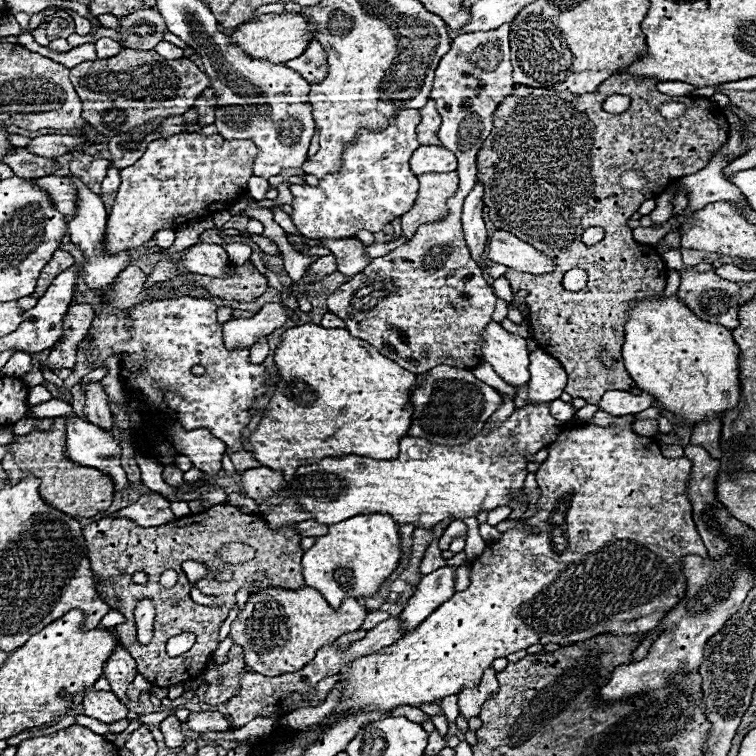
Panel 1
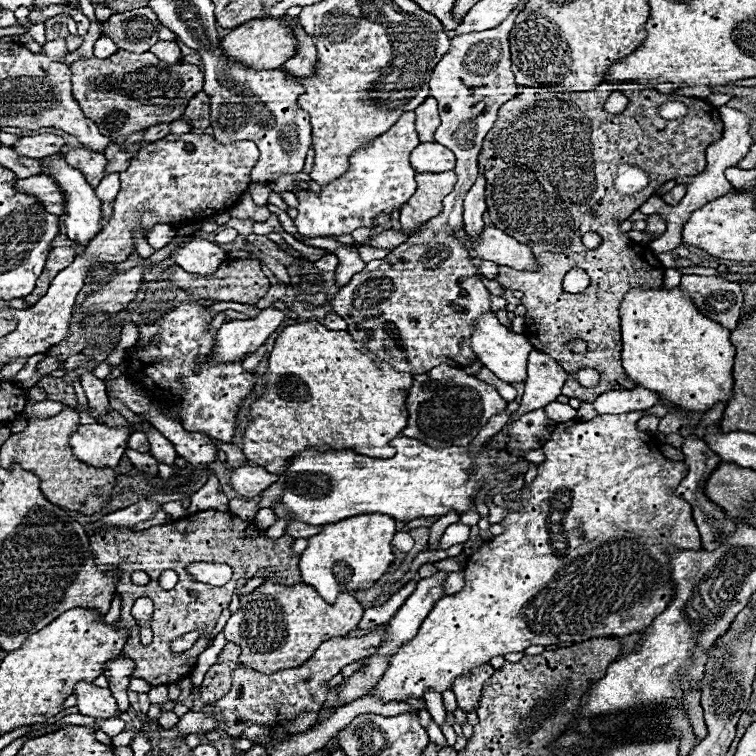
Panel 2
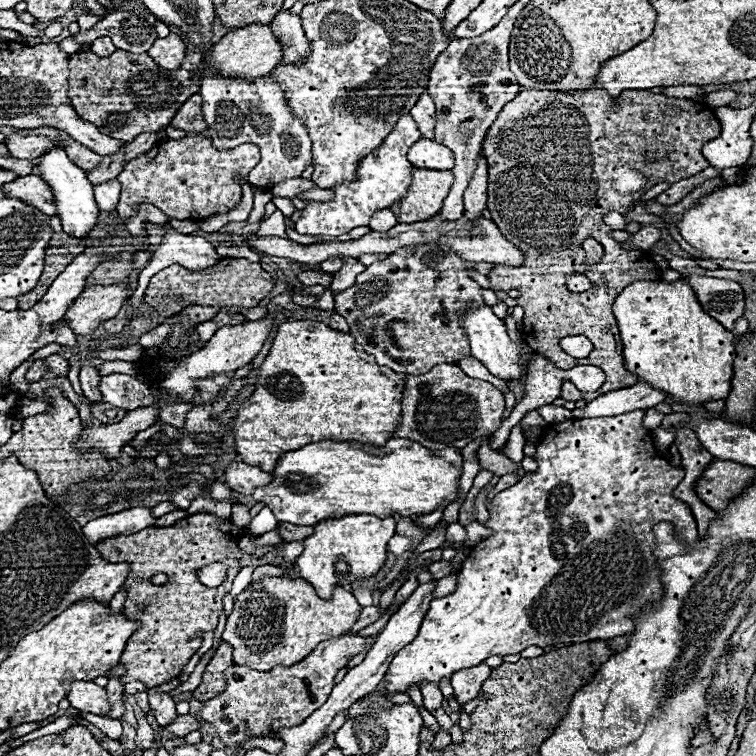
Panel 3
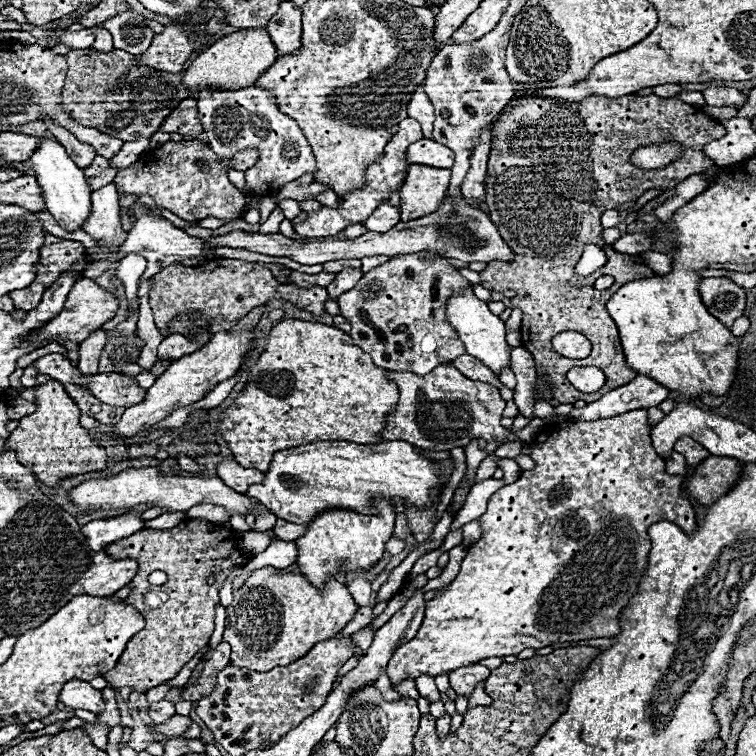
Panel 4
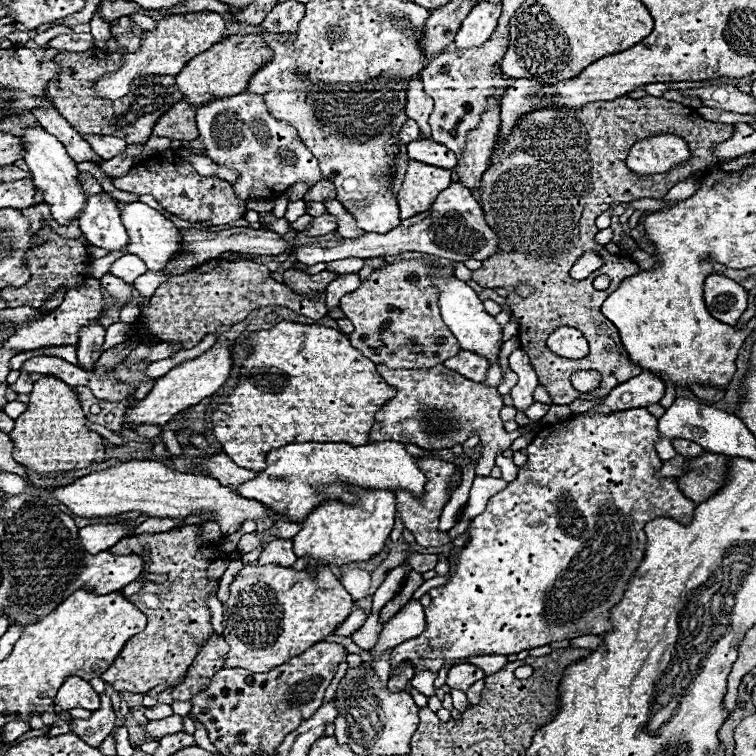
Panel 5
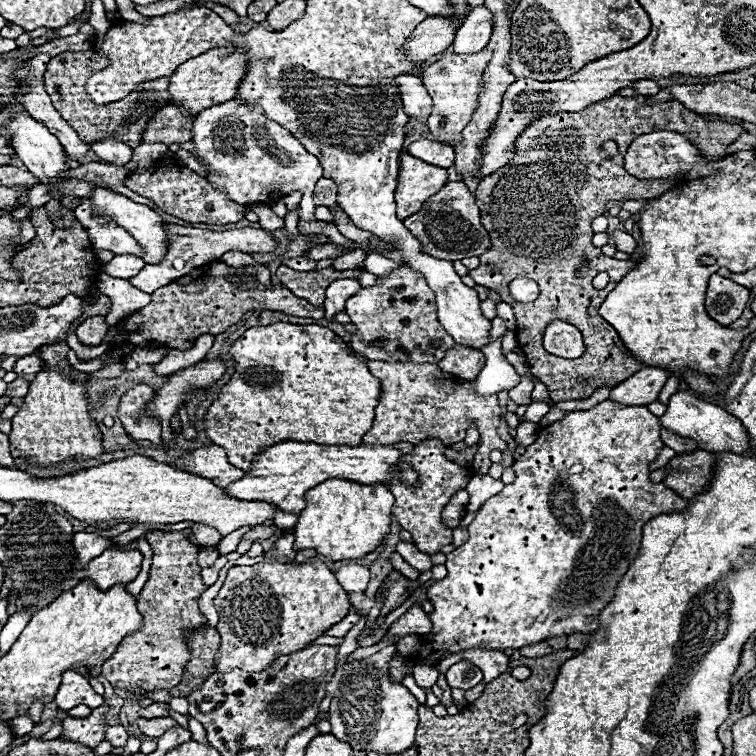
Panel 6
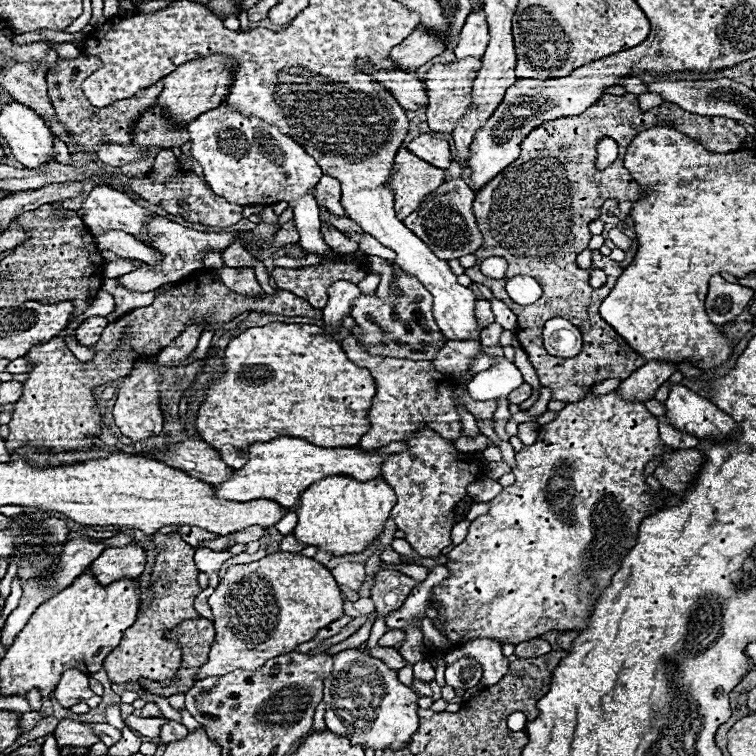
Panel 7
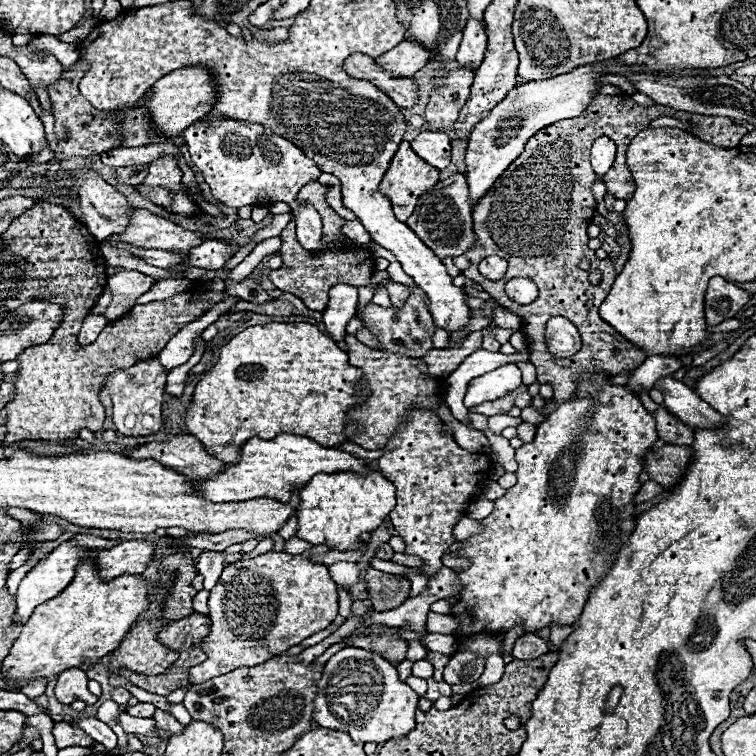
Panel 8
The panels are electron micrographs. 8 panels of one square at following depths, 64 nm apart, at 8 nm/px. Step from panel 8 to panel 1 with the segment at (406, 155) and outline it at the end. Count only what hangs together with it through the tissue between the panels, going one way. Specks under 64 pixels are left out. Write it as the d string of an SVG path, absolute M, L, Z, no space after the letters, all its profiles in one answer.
M422 174L418 176L420 190L414 206L406 212L402 220L402 230L406 238L412 238L418 226L428 222L438 222L448 214L446 200L452 198L458 190L458 174Z

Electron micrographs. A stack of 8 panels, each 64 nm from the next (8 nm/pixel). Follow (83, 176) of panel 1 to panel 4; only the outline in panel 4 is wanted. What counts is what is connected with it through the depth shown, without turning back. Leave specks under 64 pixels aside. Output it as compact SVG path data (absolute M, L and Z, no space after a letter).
M46 120L46 126L48 126L48 130L56 136L56 140L66 148L68 156L70 156L80 168L88 168L88 166L94 162L94 158L96 158L94 148L90 148L88 144L80 144L74 134L70 134L70 132L68 132L66 128L62 128L62 126L52 124L50 120Z

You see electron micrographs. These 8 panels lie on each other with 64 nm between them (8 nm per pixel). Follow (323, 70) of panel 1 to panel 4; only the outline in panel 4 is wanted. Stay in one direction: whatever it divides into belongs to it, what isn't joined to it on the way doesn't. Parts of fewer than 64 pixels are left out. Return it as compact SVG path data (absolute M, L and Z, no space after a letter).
M282 2L280 10L270 18L266 30L274 40L278 52L292 54L302 44L302 10L294 8L294 2Z

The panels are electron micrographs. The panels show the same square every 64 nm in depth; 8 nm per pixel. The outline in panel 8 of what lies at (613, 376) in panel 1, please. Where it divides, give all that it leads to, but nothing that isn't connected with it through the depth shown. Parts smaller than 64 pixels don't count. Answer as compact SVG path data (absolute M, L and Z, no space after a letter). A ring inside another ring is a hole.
M598 94L594 96L590 108L582 116L568 122L556 122L550 124L548 128L538 130L530 138L530 142L526 142L524 152L506 168L506 172L472 208L474 232L478 236L478 242L474 248L466 252L472 264L462 274L472 282L482 284L482 288L496 302L500 302L504 308L508 308L510 312L522 318L522 332L530 350L530 362L538 370L538 382L550 384L554 388L556 402L574 398L578 386L576 382L582 378L582 374L600 372L600 374L616 376L622 372L636 370L646 360L646 354L642 350L638 350L628 340L624 340L624 336L620 336L610 324L606 324L598 316L598 308L616 280L616 270L610 258L600 260L596 258L596 252L588 248L590 238L586 228L596 216L596 208L598 208L598 202L590 188L598 180L596 172L590 166L590 148L594 140L600 136L608 136L616 142L618 146L616 160L600 180L606 184L606 194L616 196L618 200L630 200L630 196L634 196L634 180L624 162L626 148L638 132L648 128L650 122L660 116L688 122L692 126L692 130L688 130L690 134L722 150L736 148L740 144L740 138L748 132L744 126L734 124L726 116L694 116L690 112L674 110L670 106L642 108L632 100L632 96L626 94L620 96ZM490 254L508 260L508 272L502 280L496 282L486 280L478 272L478 264ZM582 256L590 258L592 268L602 270L602 282L598 286L592 286L588 282L588 274L590 274L588 270L578 268ZM516 276L530 278L538 284L540 298L536 302L516 304L506 296L504 284ZM552 316L564 316L580 330L582 350L578 354L570 358L556 358L546 352L544 328Z

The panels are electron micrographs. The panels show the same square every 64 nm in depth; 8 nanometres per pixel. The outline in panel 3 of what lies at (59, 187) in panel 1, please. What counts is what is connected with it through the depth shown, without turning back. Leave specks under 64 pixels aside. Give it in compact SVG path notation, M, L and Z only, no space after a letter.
M38 174L16 178L14 182L4 184L2 190L8 196L18 196L20 200L28 200L28 204L34 204L34 208L38 208L40 212L46 212L48 216L56 216L52 190Z

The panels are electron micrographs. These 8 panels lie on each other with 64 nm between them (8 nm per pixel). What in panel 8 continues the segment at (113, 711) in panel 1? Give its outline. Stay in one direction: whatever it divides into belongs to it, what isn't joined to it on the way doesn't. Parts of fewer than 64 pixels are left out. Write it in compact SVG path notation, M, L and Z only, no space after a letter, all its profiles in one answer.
M78 668L64 670L56 682L56 698L62 704L72 704L76 700L84 700L88 706L98 702L98 696L88 690L88 676Z

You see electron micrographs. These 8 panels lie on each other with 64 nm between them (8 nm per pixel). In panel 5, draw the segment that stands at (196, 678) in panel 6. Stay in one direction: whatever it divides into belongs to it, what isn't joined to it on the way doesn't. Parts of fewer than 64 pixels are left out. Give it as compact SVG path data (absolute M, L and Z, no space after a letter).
M212 634L210 640L200 648L198 658L188 668L188 674L186 674L184 682L174 688L172 696L176 700L188 702L198 692L202 692L206 686L210 686L210 680L212 680L214 672L218 672L218 670L224 668L228 650L230 650L230 646L224 642L224 638Z

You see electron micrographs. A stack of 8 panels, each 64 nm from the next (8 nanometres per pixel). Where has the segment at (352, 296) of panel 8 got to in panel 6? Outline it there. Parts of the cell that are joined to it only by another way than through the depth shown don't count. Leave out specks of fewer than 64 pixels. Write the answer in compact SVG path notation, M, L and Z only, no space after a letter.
M354 278L334 280L334 282L326 288L326 300L324 300L326 318L334 318L336 312L342 312L342 310L344 310L346 296L354 296L354 292L358 292L360 288L362 288L360 282L354 280Z

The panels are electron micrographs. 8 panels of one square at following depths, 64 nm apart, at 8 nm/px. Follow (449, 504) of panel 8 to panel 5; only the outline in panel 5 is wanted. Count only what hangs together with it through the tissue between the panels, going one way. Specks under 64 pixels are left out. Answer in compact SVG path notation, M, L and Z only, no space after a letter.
M426 456L426 458L416 458L416 460L418 460L418 466L420 466L420 468L426 472L426 476L428 476L424 496L422 496L420 500L416 500L416 498L410 496L408 492L402 492L402 490L400 490L400 492L396 492L396 510L400 512L404 526L414 534L416 542L418 542L422 548L434 548L434 546L448 544L448 542L450 542L450 536L448 536L448 532L440 532L440 530L438 530L438 520L440 520L442 508L444 508L444 504L446 504L450 476L452 476L452 472L456 470L456 466L450 464L450 462L444 462L444 460L436 458L436 456Z

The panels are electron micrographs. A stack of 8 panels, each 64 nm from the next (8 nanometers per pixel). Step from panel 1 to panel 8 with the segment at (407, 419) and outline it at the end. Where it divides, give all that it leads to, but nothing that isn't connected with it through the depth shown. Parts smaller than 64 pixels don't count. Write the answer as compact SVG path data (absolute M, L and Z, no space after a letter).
M270 322L264 326L250 326L244 332L236 334L226 346L220 348L218 364L204 374L194 390L194 400L186 412L188 434L196 436L212 456L218 456L226 464L236 464L240 458L242 444L254 436L270 440L278 432L294 432L296 436L310 436L310 440L324 447L336 447L348 442L346 430L346 412L356 404L364 404L370 396L370 390L360 390L356 384L364 378L360 368L348 364L344 350L336 342L322 334L316 326L294 322Z

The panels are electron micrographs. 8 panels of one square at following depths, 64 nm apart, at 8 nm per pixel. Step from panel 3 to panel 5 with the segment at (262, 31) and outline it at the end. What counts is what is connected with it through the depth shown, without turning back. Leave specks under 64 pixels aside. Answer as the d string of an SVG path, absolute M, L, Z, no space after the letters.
M234 34L226 40L210 46L206 52L194 56L180 74L176 74L176 88L184 92L184 98L190 100L196 108L206 100L236 96L248 88L250 78L272 58L272 50L266 46L266 40L260 34Z

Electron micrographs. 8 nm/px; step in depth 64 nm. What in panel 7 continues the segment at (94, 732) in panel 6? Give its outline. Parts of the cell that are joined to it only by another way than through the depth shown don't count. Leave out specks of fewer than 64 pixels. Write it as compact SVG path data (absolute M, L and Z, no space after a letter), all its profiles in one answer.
M60 720L60 724L54 730L54 738L58 740L60 746L82 746L82 748L90 748L96 742L100 742L100 738L92 732L92 722L76 722L76 720Z

